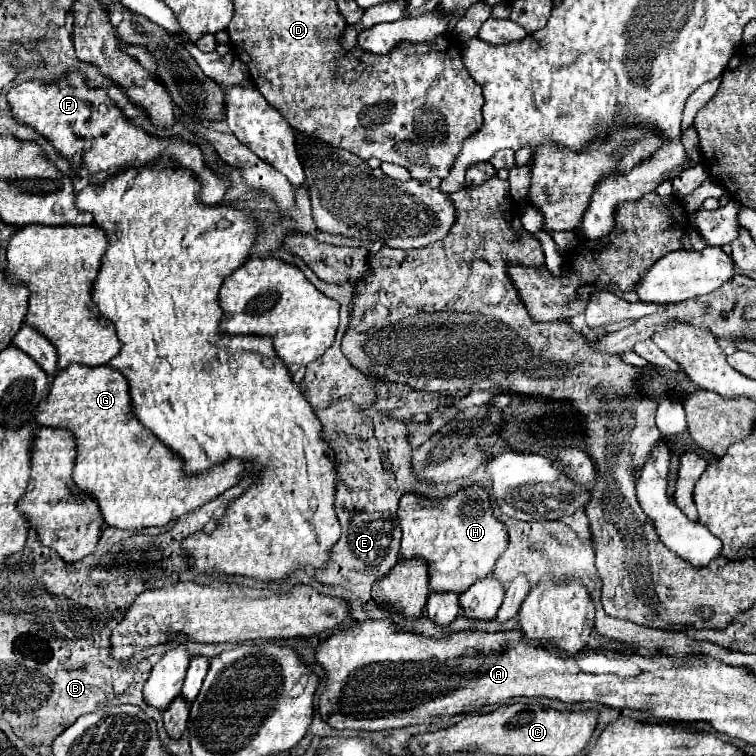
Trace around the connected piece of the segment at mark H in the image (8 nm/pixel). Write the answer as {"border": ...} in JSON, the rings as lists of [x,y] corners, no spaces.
{"border":[[[480,484],[460,488],[456,494],[438,502],[416,492],[406,492],[400,498],[398,520],[402,528],[400,556],[420,556],[428,562],[430,590],[466,592],[472,582],[494,570],[496,560],[508,546],[506,524],[494,516],[490,496]]]}

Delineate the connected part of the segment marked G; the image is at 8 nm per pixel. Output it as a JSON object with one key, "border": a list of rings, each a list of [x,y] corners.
{"border":[[[70,364],[62,372],[58,370],[50,388],[50,394],[46,402],[38,406],[36,420],[40,426],[56,426],[70,430],[76,438],[78,456],[76,456],[76,468],[74,468],[74,482],[80,490],[94,494],[94,498],[100,504],[102,518],[108,526],[124,528],[124,530],[136,530],[146,526],[166,526],[172,520],[178,520],[186,512],[194,512],[206,502],[214,500],[222,492],[236,486],[242,478],[242,474],[248,470],[246,462],[238,460],[226,460],[218,466],[212,466],[210,470],[202,474],[186,474],[182,466],[182,458],[178,458],[168,446],[158,442],[154,432],[146,430],[138,418],[132,416],[132,398],[130,398],[130,386],[122,372],[110,368],[110,366],[84,366],[84,364]]]}

